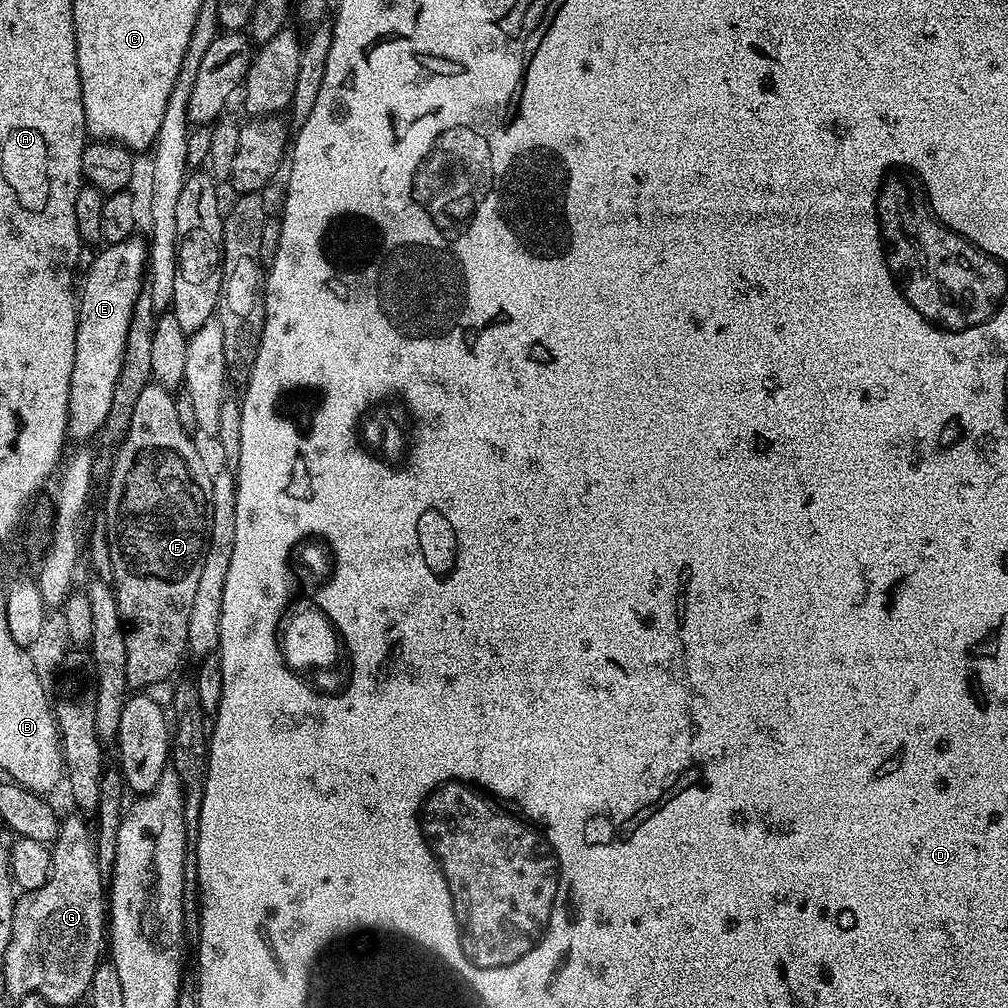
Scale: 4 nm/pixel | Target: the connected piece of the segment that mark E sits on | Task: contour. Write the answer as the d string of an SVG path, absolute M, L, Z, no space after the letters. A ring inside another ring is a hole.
M139 238L109 244L96 256L96 261L88 268L88 277L83 277L78 292L78 319L76 321L76 349L74 350L74 374L70 374L70 406L68 407L68 435L76 442L88 442L101 431L110 413L114 388L122 369L123 351L126 350L127 331L130 329L131 314L136 299L142 291L140 279L145 279L148 250L145 241Z

